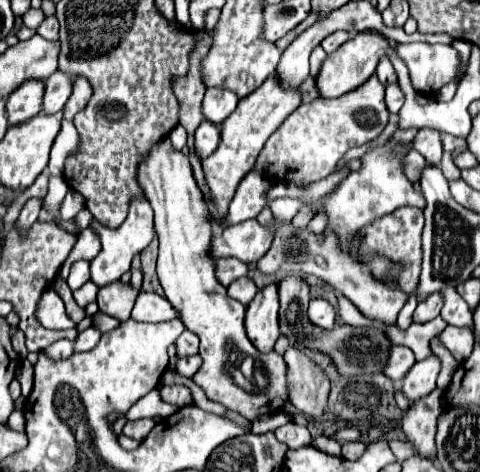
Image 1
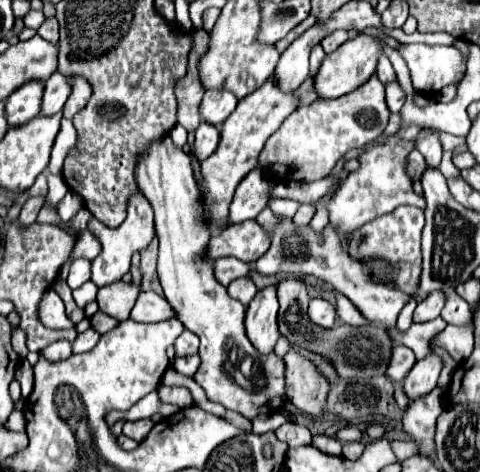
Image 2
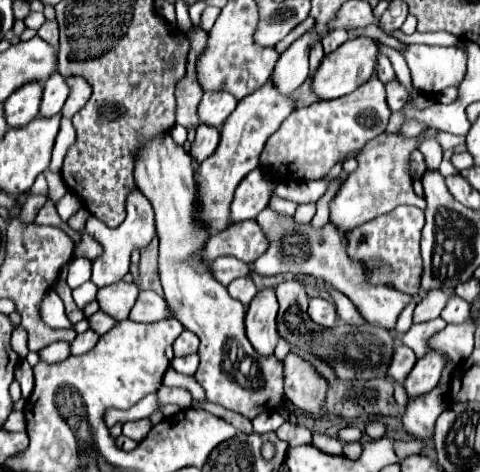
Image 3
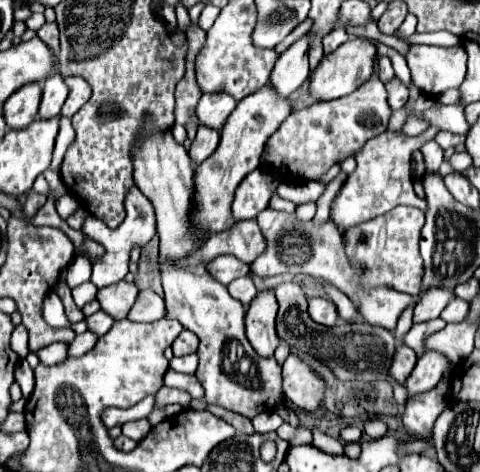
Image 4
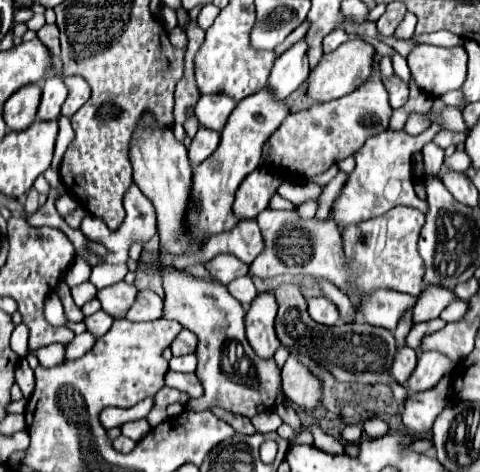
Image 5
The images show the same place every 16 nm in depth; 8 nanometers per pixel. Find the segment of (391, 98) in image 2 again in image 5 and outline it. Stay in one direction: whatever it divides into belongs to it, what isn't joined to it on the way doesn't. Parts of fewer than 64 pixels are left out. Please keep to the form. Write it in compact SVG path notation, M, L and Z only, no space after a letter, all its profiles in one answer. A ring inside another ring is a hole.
M392 74L390 78L384 80L384 88L388 90L390 104L392 104L394 110L400 108L400 106L404 106L408 102L408 84L402 78L398 78L396 74Z

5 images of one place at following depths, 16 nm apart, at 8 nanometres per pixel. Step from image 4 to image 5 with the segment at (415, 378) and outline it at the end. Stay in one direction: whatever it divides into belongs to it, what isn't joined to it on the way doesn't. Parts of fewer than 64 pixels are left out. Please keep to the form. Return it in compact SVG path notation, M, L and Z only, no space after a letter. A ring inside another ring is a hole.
M422 352L418 356L418 366L408 380L410 392L422 392L434 388L444 374L450 374L456 364L442 352Z

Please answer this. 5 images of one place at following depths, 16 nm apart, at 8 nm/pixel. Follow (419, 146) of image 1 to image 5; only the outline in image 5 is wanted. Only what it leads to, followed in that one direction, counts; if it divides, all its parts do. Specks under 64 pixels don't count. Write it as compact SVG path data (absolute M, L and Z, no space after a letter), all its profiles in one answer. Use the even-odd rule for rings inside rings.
M430 142L430 144L426 144L422 148L422 156L424 156L422 178L426 178L426 176L438 176L442 160L444 160L444 150L440 146L436 146L434 142Z

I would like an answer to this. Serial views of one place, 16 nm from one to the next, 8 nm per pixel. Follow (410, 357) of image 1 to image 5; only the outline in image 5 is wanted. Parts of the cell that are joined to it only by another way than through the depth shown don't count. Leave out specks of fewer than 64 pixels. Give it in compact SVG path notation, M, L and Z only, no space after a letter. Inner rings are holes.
M408 346L400 348L398 354L396 354L396 360L392 364L392 376L394 376L394 380L400 382L402 385L406 384L408 378L410 378L410 374L416 368L416 362L418 362L418 354L412 348L408 348Z

